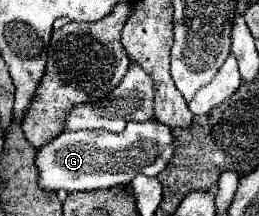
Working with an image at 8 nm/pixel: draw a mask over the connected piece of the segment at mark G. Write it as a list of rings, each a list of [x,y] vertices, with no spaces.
[[[130,121],[125,131],[119,135],[105,129],[65,131],[37,151],[35,161],[39,169],[39,185],[47,191],[65,189],[69,193],[75,193],[131,183],[131,179],[139,173],[155,177],[167,167],[173,149],[171,129],[167,125],[161,125],[159,121]]]

